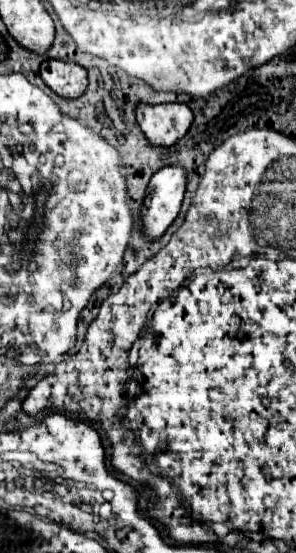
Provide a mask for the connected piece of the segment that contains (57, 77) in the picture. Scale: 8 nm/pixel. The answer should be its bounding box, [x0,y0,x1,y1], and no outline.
[40,60,88,98]

